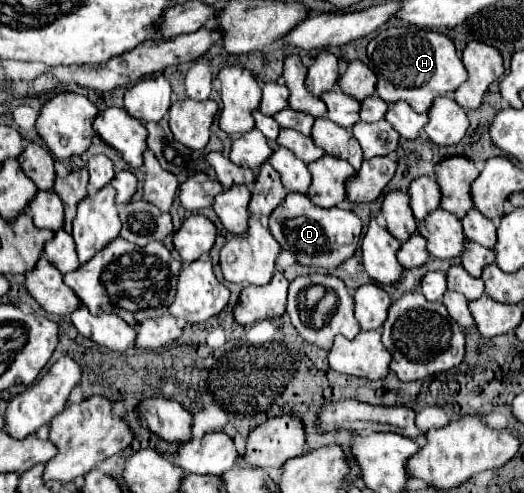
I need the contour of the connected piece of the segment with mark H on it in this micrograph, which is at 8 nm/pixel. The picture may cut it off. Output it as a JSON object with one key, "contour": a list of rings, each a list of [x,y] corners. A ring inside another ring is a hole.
{"contour":[[[392,25],[382,29],[368,43],[368,59],[378,77],[376,93],[386,103],[406,101],[418,113],[428,113],[436,97],[454,93],[468,79],[462,59],[446,35],[412,25]]]}

